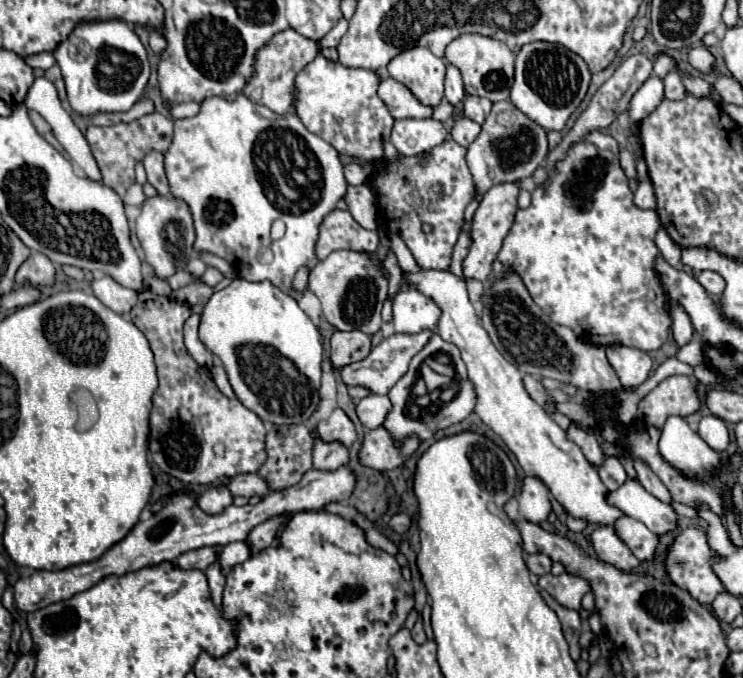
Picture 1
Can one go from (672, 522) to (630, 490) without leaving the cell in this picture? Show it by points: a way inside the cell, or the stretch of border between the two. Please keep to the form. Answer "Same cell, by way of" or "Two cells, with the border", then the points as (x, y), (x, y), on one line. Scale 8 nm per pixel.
Same cell, by way of (652, 511)

